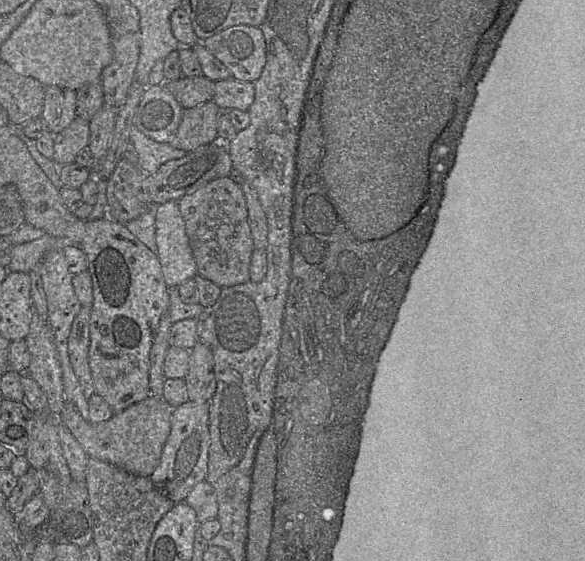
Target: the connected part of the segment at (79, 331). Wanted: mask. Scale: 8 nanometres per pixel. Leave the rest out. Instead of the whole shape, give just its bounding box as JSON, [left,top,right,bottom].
[68,306,95,399]

